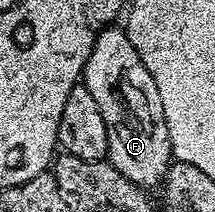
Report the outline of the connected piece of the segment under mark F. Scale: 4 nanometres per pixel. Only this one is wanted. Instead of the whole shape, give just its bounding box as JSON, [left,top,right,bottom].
[82,26,174,190]

